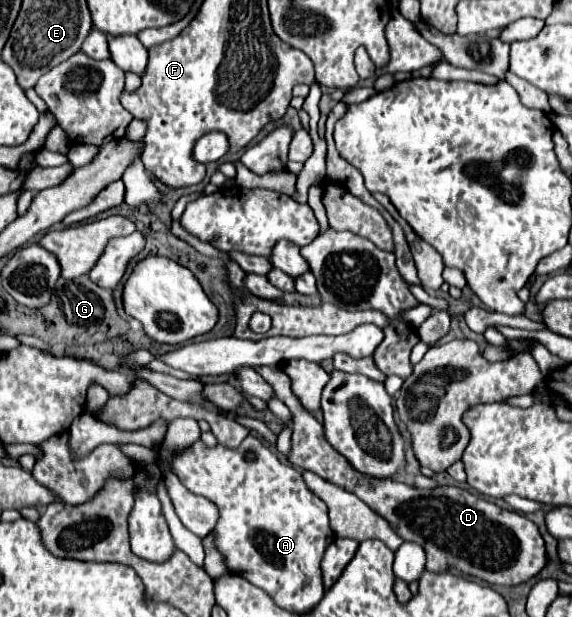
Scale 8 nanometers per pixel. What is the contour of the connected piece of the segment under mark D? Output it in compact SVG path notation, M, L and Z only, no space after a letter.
M275 364L255 366L255 370L273 386L279 400L285 402L293 414L293 446L289 462L353 492L371 510L385 518L401 538L421 544L427 552L429 572L439 574L449 568L457 568L459 572L481 578L489 584L521 584L545 566L545 540L527 516L513 510L501 510L497 504L457 486L423 490L389 478L367 478L367 474L351 470L351 464L343 458L343 454L335 452L333 446L327 446L327 438L323 438L323 424L311 412L303 410L299 398L295 398L291 390L291 380L283 374L283 368Z

